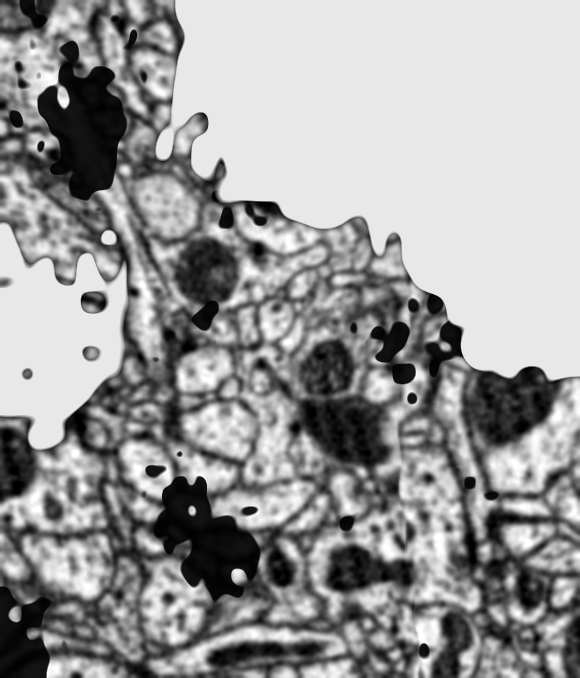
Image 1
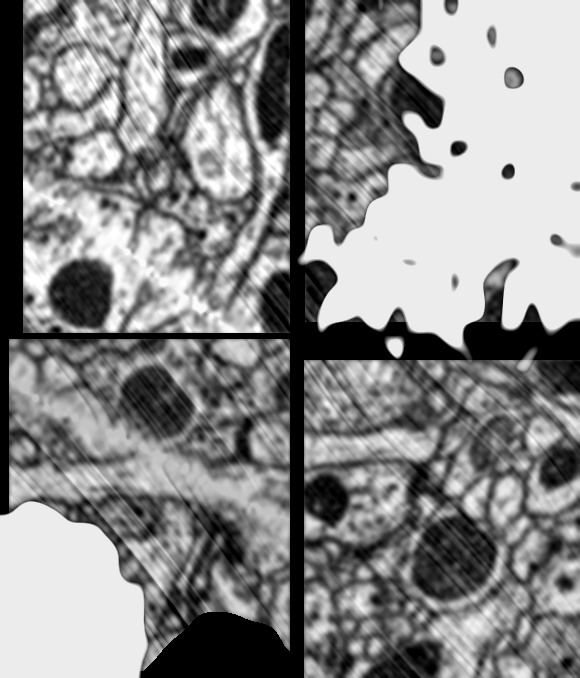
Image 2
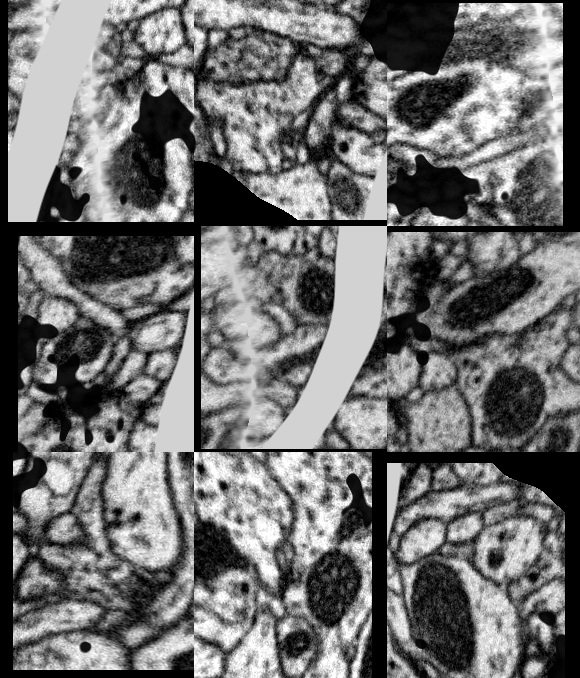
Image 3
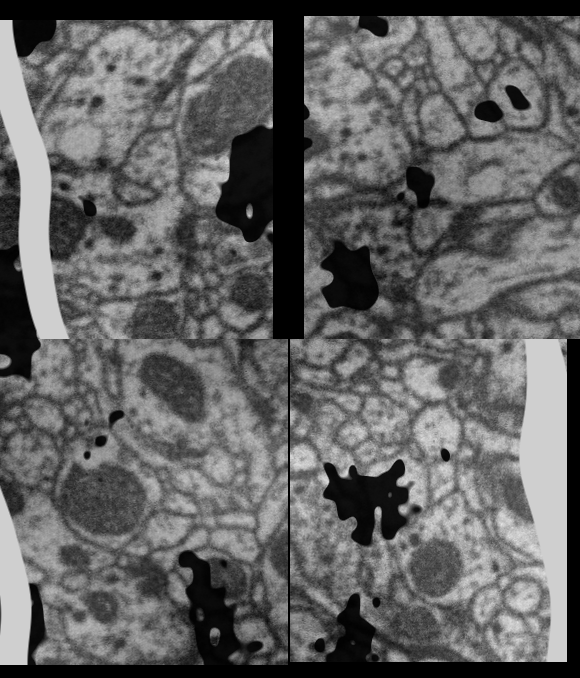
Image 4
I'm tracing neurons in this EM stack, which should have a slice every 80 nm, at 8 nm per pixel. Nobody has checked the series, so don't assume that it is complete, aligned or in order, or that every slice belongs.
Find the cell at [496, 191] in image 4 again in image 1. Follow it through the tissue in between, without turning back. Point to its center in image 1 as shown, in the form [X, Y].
[272, 507]

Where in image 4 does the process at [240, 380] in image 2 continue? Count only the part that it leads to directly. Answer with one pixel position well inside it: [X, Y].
[486, 605]

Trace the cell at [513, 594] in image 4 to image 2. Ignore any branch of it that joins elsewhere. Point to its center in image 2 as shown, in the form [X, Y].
[519, 672]

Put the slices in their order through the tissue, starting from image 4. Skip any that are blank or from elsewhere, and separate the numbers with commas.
4, 3, 2, 1

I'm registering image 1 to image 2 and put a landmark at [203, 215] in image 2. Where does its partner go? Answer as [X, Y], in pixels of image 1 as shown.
[119, 604]

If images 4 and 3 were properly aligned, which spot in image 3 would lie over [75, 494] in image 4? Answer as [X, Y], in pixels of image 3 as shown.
[532, 220]

